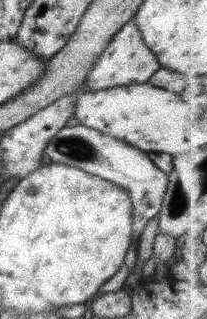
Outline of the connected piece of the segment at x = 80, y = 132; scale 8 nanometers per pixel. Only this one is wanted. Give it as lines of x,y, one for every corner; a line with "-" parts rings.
82,125
60,129
60,132
47,143
44,152
53,162
78,167
128,191
133,207
132,236
130,236
130,246
124,258
124,265
127,265
131,273
137,258
136,241
139,240
148,221
159,214
163,197
168,189
168,169
159,169
148,157
147,152

